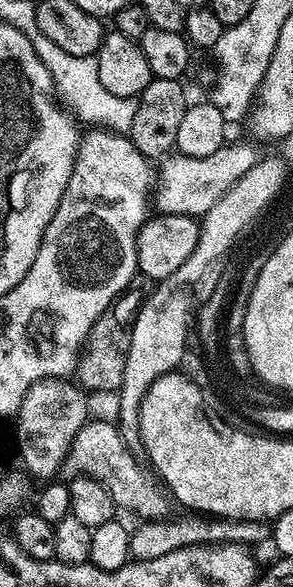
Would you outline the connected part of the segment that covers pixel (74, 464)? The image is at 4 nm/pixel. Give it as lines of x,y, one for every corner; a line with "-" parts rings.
87,420
68,446
59,476
64,479
88,477
96,480
110,493
117,507
128,513
137,513
137,518
159,519
165,516
169,512
169,498
165,490
154,479
152,482
151,477
136,463
123,440
125,438
115,424

